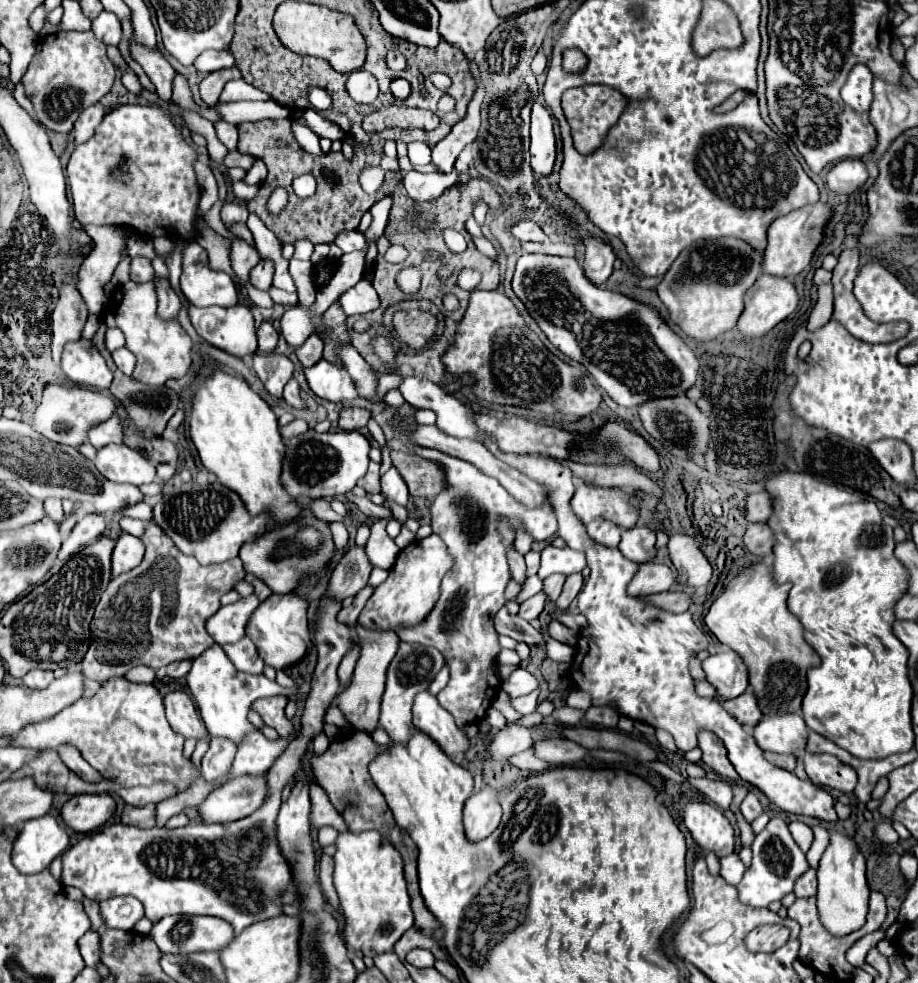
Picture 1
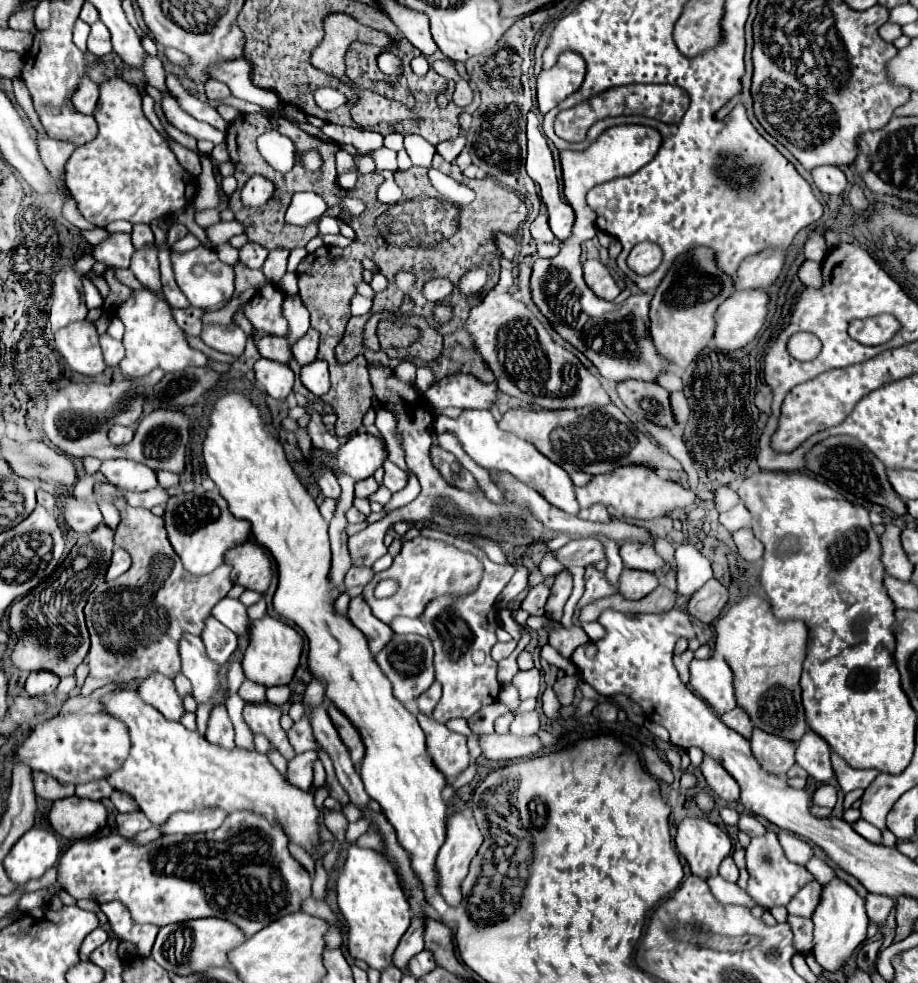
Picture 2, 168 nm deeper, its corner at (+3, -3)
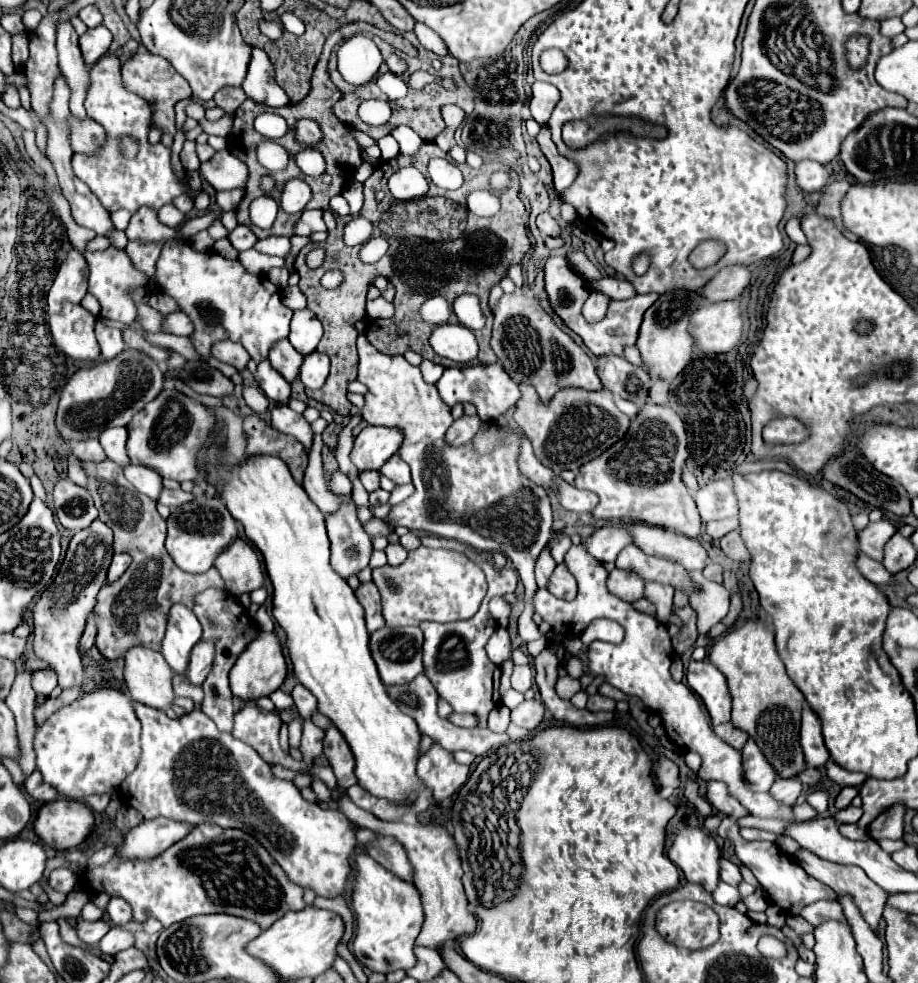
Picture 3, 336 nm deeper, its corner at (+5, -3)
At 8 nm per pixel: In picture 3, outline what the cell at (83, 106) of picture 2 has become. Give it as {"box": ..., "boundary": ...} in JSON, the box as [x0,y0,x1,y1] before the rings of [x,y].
{"box":[57,23,89,117],"boundary":[[[61,23],[57,31],[57,51],[59,51],[59,67],[71,89],[69,109],[77,117],[85,117],[85,95],[89,89],[89,65],[83,63],[83,55],[79,51],[79,35],[71,27],[71,23]]]}

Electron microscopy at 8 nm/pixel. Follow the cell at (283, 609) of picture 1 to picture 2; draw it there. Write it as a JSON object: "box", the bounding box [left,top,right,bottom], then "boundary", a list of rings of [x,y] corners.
{"box":[241,615,303,687],"boundary":[[[267,615],[261,621],[251,623],[251,641],[243,655],[241,667],[245,677],[253,683],[261,683],[265,687],[287,685],[291,683],[293,673],[299,665],[301,651],[303,651],[303,637],[295,629],[291,629],[285,621]]]}

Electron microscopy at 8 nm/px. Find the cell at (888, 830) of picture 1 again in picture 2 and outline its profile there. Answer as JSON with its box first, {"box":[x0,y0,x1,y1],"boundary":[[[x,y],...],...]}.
{"box":[851,819,881,843],"boundary":[[[859,819],[859,821],[855,821],[851,827],[853,827],[853,829],[855,829],[859,835],[867,837],[869,841],[873,841],[873,843],[881,843],[881,831],[879,831],[875,825],[867,823],[865,819]]]}

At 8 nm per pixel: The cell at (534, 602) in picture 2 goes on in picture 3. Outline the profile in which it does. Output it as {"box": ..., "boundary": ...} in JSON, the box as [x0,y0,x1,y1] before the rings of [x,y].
{"box":[535,549,555,589],"boundary":[[[543,549],[541,555],[539,555],[539,559],[537,559],[537,565],[535,565],[535,579],[537,579],[539,589],[545,589],[545,587],[547,587],[553,569],[555,569],[553,557],[551,557],[549,549]]]}

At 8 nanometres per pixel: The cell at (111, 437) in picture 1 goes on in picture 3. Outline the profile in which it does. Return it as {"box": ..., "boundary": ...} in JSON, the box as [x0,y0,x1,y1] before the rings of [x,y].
{"box":[99,427,129,465],"boundary":[[[109,427],[99,437],[101,447],[105,449],[107,457],[115,461],[117,465],[129,465],[129,457],[125,453],[125,441],[127,441],[127,429],[125,427]]]}

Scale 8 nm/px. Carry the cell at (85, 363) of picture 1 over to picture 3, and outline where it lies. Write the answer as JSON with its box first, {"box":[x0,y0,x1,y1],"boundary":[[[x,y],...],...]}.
{"box":[49,303,99,361],"boundary":[[[65,303],[59,315],[49,317],[49,329],[55,345],[75,361],[99,361],[95,339],[95,315],[81,305]]]}

